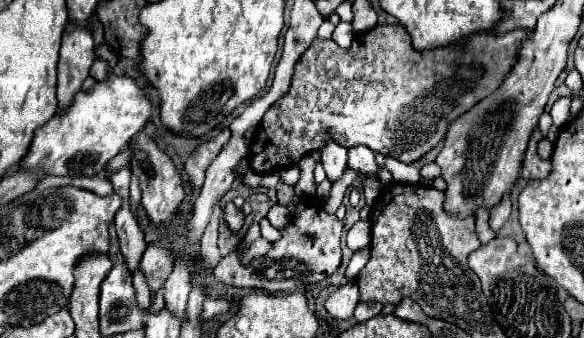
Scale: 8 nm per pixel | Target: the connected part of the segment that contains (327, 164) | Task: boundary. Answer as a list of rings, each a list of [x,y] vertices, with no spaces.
[[[327,141],[325,147],[321,149],[321,165],[331,183],[339,181],[347,169],[347,149],[333,141]]]

